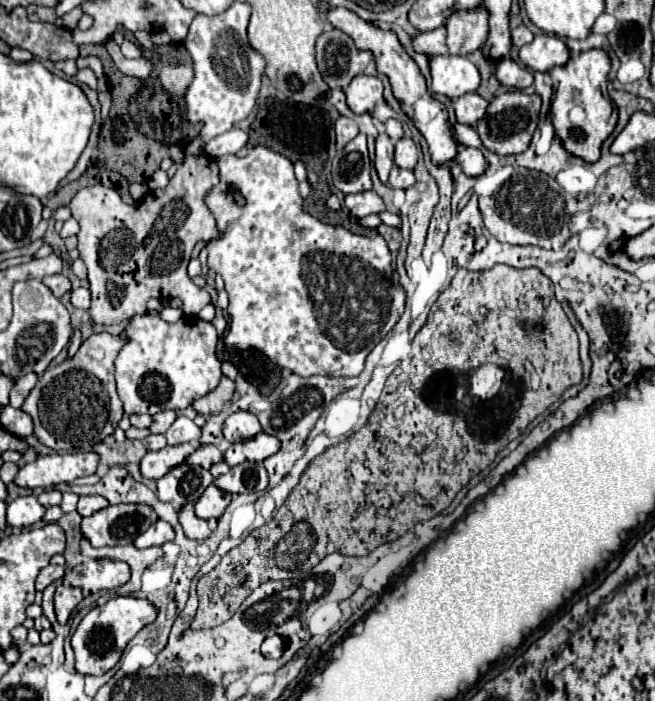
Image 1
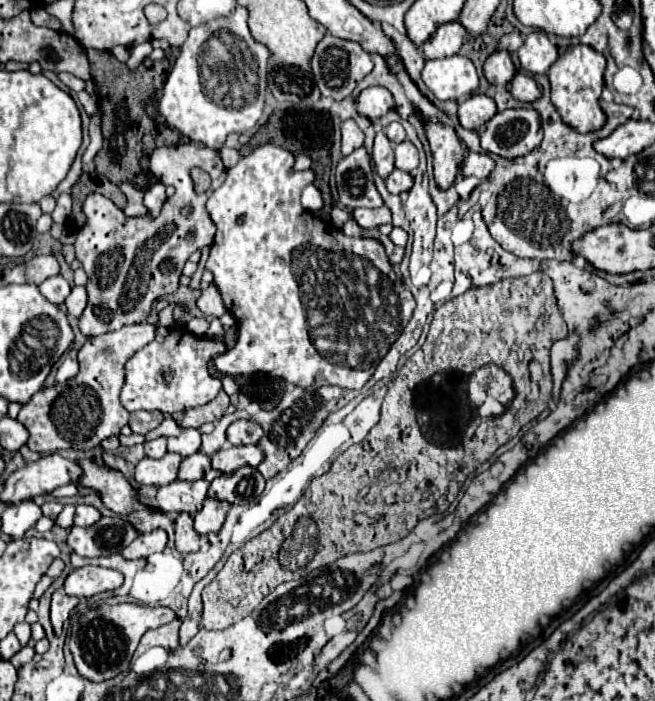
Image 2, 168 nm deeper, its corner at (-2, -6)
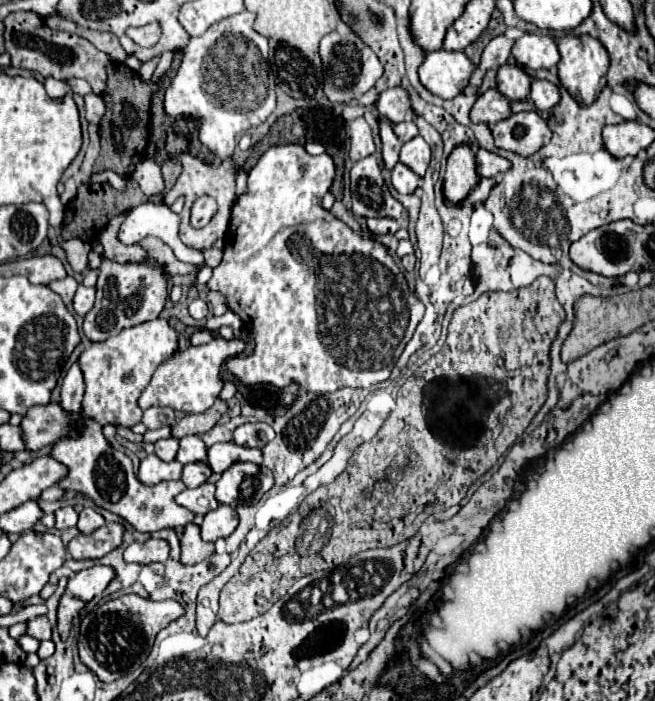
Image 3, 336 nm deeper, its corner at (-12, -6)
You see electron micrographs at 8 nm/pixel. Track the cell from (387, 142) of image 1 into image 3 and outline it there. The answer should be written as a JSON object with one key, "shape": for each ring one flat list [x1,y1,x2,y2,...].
{"shape":[[380,116,380,140,382,140,382,156,384,156,384,164,388,170,394,168,394,164,398,162,398,154,402,148,402,142,398,140,398,136,392,130,392,124,386,116]]}

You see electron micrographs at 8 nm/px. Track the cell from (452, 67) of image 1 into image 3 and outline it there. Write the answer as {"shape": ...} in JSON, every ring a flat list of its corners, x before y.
{"shape":[[434,50,420,64,418,78,428,92,440,98,454,98,466,88,472,70,474,64,464,52]]}

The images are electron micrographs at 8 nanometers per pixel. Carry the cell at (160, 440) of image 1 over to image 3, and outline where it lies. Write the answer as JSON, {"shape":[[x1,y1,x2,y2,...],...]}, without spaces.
{"shape":[[166,438,166,440,158,440,156,444,156,456,164,462,172,462,176,458,178,452,178,440,176,438]]}

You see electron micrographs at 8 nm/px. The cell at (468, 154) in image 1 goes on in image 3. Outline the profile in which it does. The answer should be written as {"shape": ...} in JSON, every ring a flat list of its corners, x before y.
{"shape":[[480,148,476,152,476,164,478,164,478,176,482,176,482,178,496,176,498,172,506,172,512,166,506,158,502,158,494,152,488,152,484,148]]}

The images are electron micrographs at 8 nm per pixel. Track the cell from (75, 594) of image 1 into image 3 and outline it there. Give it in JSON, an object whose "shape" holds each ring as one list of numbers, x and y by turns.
{"shape":[[64,594,60,598,60,606,58,606,58,632,60,632,62,640,68,638,72,620,74,620,74,616,78,616,78,612,82,608,84,608,84,602,80,598,74,598,74,596,68,596,68,594]]}

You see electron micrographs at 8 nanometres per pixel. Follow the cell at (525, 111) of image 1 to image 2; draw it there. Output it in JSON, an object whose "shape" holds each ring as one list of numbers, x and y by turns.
{"shape":[[510,108,496,112,492,120,488,120,480,130,478,130,482,148,490,154,498,154,504,158,518,158,530,154,542,140,540,132,540,116,532,108]]}

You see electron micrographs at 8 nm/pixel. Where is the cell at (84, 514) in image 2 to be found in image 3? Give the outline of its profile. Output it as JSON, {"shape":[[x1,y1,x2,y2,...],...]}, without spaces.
{"shape":[[84,508,80,512,80,518,78,518,78,530,82,534,92,534,94,530,98,530,100,526,104,526,104,518,102,514,98,514,94,508]]}

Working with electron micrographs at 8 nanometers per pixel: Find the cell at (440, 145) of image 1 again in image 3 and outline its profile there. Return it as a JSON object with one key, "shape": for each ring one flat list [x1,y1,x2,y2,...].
{"shape":[[460,144,448,156,448,168,444,176,444,198,448,204,460,204,470,190,478,186,480,178,476,174,476,160,470,146]]}

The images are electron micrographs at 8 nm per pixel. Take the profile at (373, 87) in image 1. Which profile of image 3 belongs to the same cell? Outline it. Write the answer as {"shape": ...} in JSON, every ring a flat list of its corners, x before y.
{"shape":[[388,88,378,98,378,112,384,114,392,124,404,122,410,110,410,98,404,88]]}

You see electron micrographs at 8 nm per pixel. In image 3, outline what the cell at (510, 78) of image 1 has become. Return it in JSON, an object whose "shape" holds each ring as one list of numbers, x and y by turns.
{"shape":[[532,80,530,100,538,110,550,110,560,102,560,90,548,80]]}

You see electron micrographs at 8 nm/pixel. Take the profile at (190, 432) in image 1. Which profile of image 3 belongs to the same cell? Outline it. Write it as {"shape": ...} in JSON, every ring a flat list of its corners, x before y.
{"shape":[[184,436,180,440,180,450,176,454,176,460,180,464,190,462,204,462,206,460,206,446,200,436]]}

